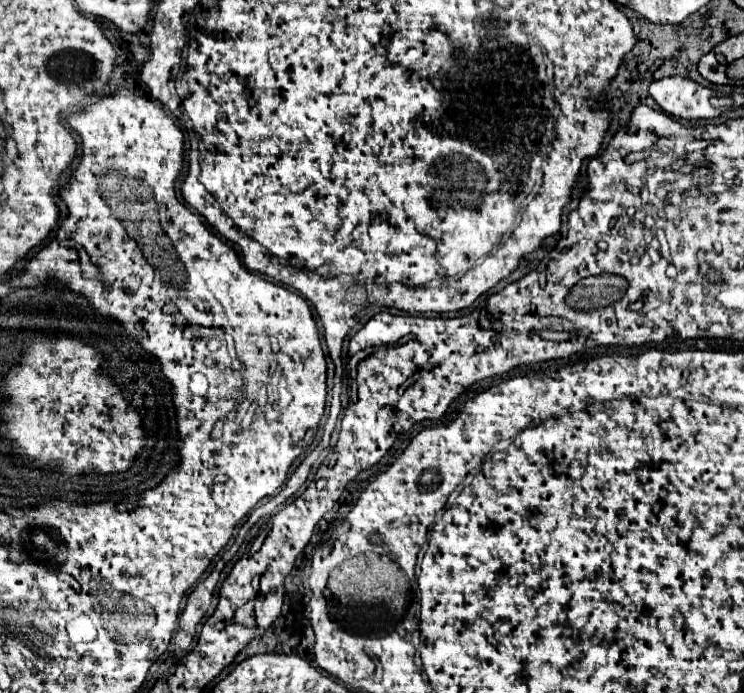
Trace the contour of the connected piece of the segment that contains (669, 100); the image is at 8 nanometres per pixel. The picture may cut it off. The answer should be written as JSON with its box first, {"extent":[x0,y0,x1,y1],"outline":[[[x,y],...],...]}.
{"extent":[650,75,720,119],"outline":[[[672,75],[650,85],[650,97],[668,115],[682,119],[712,119],[720,111],[712,105],[712,89],[688,77]]]}

